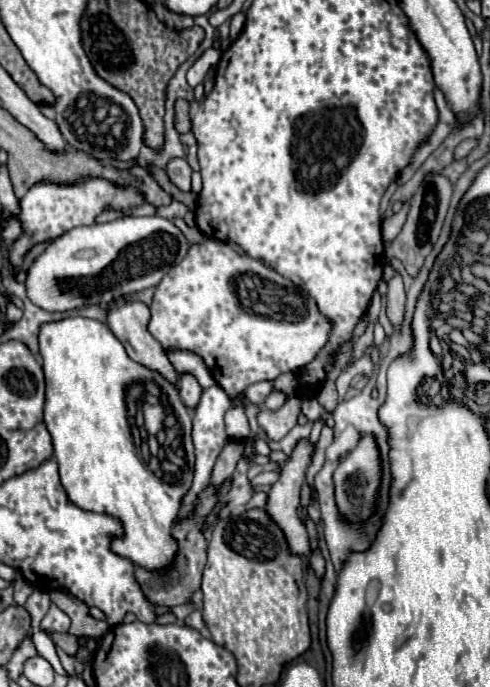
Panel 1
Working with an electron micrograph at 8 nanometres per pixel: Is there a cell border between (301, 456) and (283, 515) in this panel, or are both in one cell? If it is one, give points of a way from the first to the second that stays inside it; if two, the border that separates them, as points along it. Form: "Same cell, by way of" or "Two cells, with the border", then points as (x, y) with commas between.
Same cell, by way of (289, 484)

